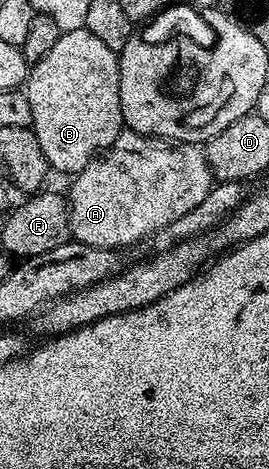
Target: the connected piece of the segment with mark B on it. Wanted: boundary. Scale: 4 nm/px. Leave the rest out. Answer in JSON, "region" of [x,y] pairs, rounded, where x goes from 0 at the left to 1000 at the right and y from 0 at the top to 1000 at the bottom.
{"region":[[[320,58],[238,66],[212,96],[152,122],[112,145],[93,179],[108,224],[123,230],[115,271],[167,326],[178,358],[193,367],[238,365],[249,377],[316,360],[357,330],[387,324],[435,301],[446,279],[461,277],[450,241],[450,198],[442,196],[442,122],[431,109],[405,104],[368,81],[346,79]]]}

